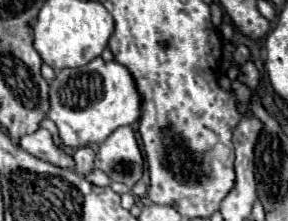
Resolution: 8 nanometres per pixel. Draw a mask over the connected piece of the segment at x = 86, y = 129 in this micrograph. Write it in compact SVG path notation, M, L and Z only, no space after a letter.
M101 57L93 63L77 69L57 71L51 85L51 111L49 119L55 121L59 137L69 147L99 145L117 127L131 125L141 119L141 93L127 67L117 61L103 61Z

